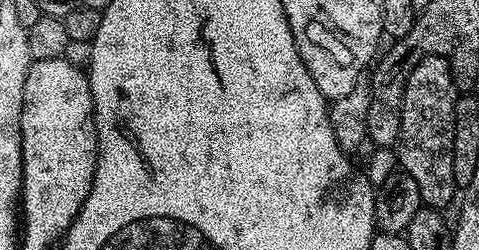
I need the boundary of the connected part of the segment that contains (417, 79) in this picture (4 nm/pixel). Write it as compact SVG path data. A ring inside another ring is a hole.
M425 56L408 74L408 82L404 86L402 95L402 121L398 127L398 143L396 145L398 163L401 171L416 182L420 189L420 198L427 208L445 209L445 204L454 200L454 191L459 191L460 185L452 174L452 162L454 151L452 150L452 138L454 137L454 115L456 114L456 102L459 91L454 85L454 75L449 62L442 56Z

